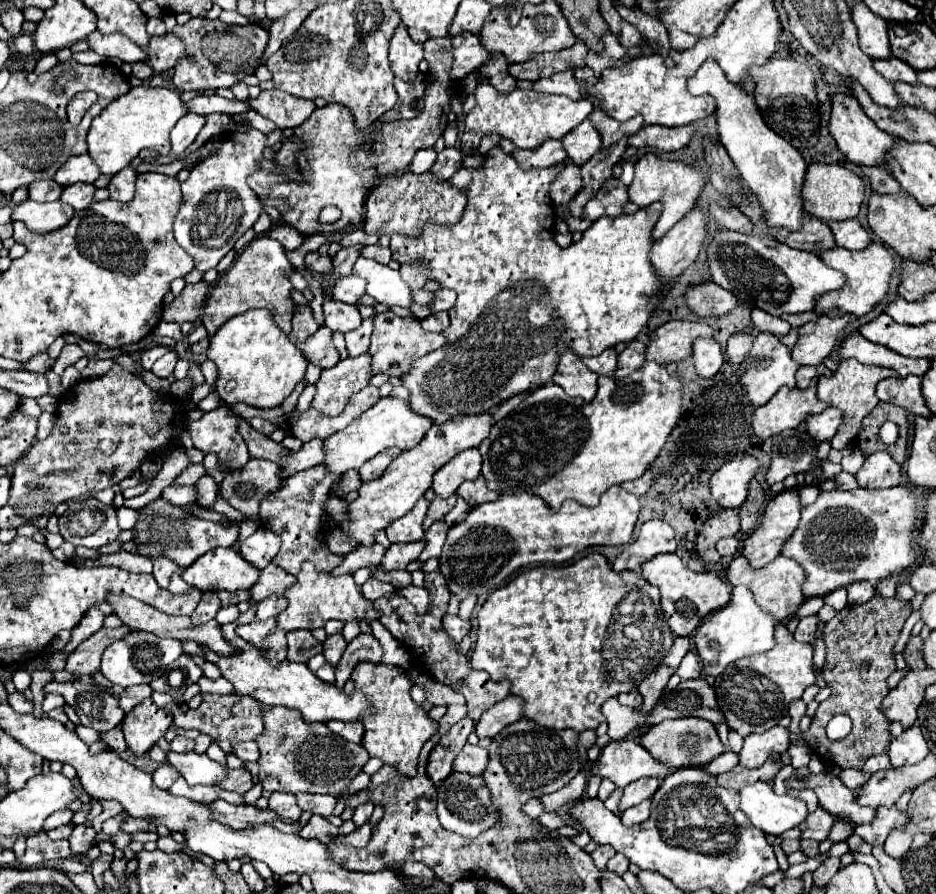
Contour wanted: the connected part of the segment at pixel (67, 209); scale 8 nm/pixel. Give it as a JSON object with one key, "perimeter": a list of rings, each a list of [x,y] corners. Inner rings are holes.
{"perimeter":[[[26,200],[14,206],[10,222],[20,220],[28,226],[28,230],[36,234],[48,234],[66,226],[72,220],[72,216],[74,216],[74,208],[68,204],[62,204],[60,200],[46,202],[46,204]]]}

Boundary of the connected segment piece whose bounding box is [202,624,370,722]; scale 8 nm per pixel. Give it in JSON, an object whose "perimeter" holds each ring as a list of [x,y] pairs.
{"perimeter":[[[222,624],[222,632],[224,638],[240,652],[236,656],[216,656],[214,652],[208,652],[208,648],[202,646],[204,658],[212,664],[216,664],[222,672],[222,676],[234,686],[234,694],[238,696],[252,696],[256,698],[260,704],[266,706],[290,706],[300,710],[300,714],[308,720],[308,722],[330,722],[330,720],[344,720],[344,722],[360,722],[362,720],[362,710],[366,710],[370,704],[364,698],[364,694],[360,690],[354,690],[352,696],[346,696],[344,690],[340,690],[334,684],[326,684],[320,678],[316,678],[306,664],[298,664],[298,662],[290,662],[284,660],[278,668],[270,666],[270,662],[262,656],[262,652],[258,648],[254,648],[252,644],[248,644],[246,640],[242,640],[234,628],[238,624]]]}

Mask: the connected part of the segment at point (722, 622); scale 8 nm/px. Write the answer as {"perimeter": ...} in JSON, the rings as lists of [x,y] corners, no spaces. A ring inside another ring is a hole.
{"perimeter":[[[734,586],[730,602],[718,612],[714,612],[712,616],[708,616],[696,628],[696,634],[694,634],[696,654],[702,660],[704,674],[718,676],[728,664],[744,656],[768,652],[770,648],[774,648],[774,626],[776,626],[774,618],[754,602],[752,592],[746,586]]]}

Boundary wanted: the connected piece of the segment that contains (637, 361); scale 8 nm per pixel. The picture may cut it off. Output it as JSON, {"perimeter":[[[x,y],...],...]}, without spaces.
{"perimeter":[[[632,340],[632,344],[628,344],[626,350],[618,356],[618,368],[614,372],[616,380],[636,372],[636,368],[644,364],[644,356],[646,356],[646,344],[640,340]]]}

